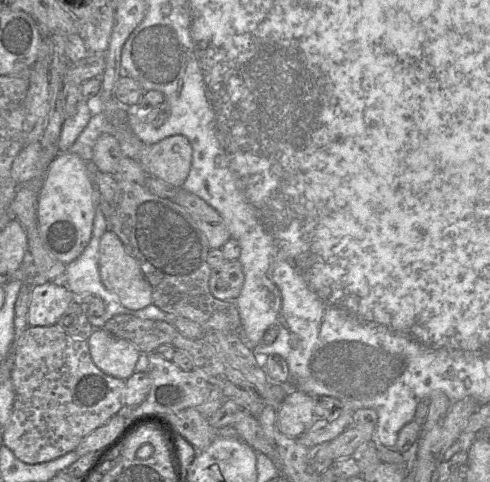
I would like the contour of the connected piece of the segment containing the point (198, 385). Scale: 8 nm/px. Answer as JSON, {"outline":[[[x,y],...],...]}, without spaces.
{"outline":[[[157,352],[149,353],[148,358],[147,372],[152,381],[151,389],[141,404],[131,407],[122,406],[118,413],[126,418],[126,422],[132,417],[146,412],[169,414],[187,408],[196,408],[209,397],[213,386],[204,378],[204,374],[200,371],[195,369],[183,370]]]}

